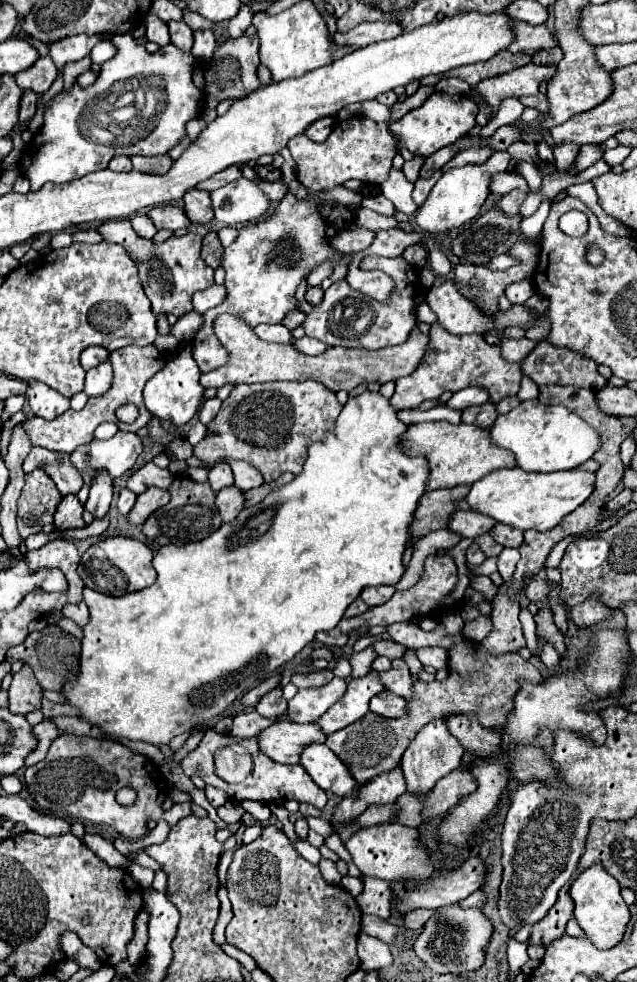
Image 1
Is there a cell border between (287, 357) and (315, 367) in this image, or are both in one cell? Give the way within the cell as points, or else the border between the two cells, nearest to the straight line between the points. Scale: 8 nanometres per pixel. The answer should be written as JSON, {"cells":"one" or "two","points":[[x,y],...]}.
{"cells":"one","points":[[300,367]]}

